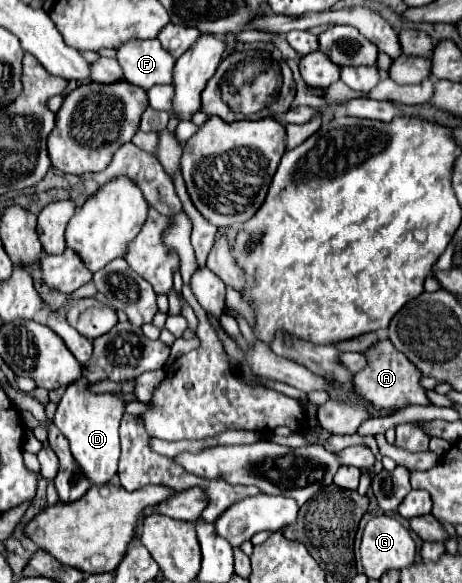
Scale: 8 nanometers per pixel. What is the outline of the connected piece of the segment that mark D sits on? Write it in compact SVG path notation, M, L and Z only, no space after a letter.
M84 377L72 387L68 387L58 403L54 425L62 431L62 435L70 443L70 451L74 461L80 465L84 477L92 485L106 485L116 475L118 457L120 457L120 441L118 427L124 415L124 401L110 393L88 393L88 381Z

